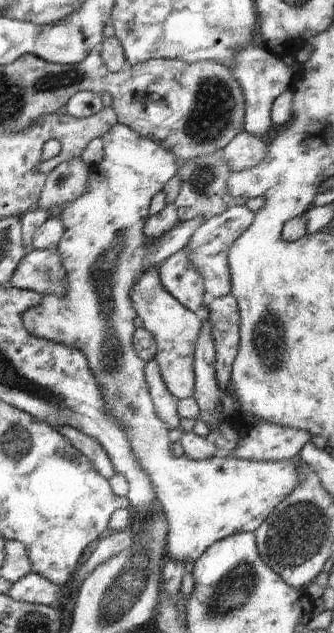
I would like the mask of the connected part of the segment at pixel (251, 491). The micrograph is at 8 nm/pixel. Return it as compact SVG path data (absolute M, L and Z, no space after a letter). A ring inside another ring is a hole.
M115 124L101 136L103 144L103 159L99 165L92 168L87 176L87 190L67 202L65 209L57 217L61 220L65 232L57 244L61 254L61 262L67 270L67 292L59 296L45 296L39 306L27 310L23 314L25 330L37 338L45 338L57 344L65 344L77 348L85 354L93 376L101 388L105 410L113 414L113 418L121 424L127 438L131 440L133 454L139 466L147 472L157 503L167 520L167 557L177 562L194 562L215 542L228 538L239 532L255 533L273 513L279 503L299 486L299 472L291 460L274 462L256 462L220 455L207 460L195 461L186 457L173 456L169 440L169 426L161 422L155 414L153 402L149 394L144 368L146 363L135 354L133 338L135 335L134 320L137 318L131 302L131 288L141 278L145 270L155 264L160 265L173 254L187 246L189 238L203 226L201 218L187 222L186 226L175 227L158 245L149 245L143 236L143 226L148 220L152 198L178 174L177 158L171 150L157 144L155 140L139 136L131 128L123 124Z

